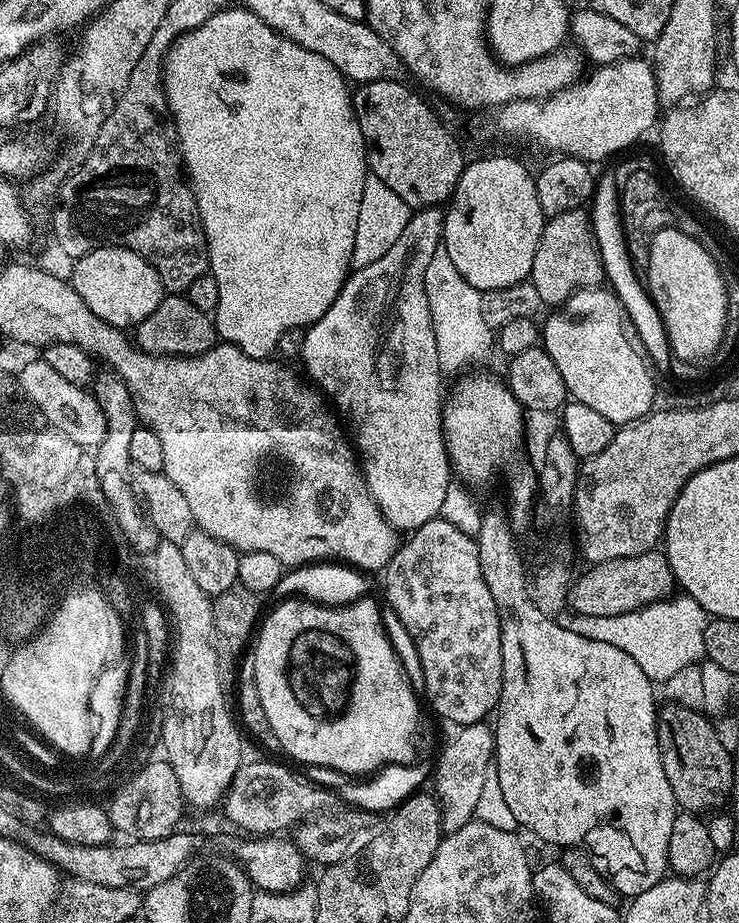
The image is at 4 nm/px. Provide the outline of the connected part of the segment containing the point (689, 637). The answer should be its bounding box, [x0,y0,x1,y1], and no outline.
[556,594,710,682]

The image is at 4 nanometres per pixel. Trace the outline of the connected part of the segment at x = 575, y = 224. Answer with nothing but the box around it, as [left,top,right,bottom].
[530,208,605,306]

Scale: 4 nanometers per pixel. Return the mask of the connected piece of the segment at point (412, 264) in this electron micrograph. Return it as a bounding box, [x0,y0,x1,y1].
[298,207,454,534]

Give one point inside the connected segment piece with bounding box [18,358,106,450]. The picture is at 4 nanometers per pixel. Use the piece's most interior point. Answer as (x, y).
(71, 408)

